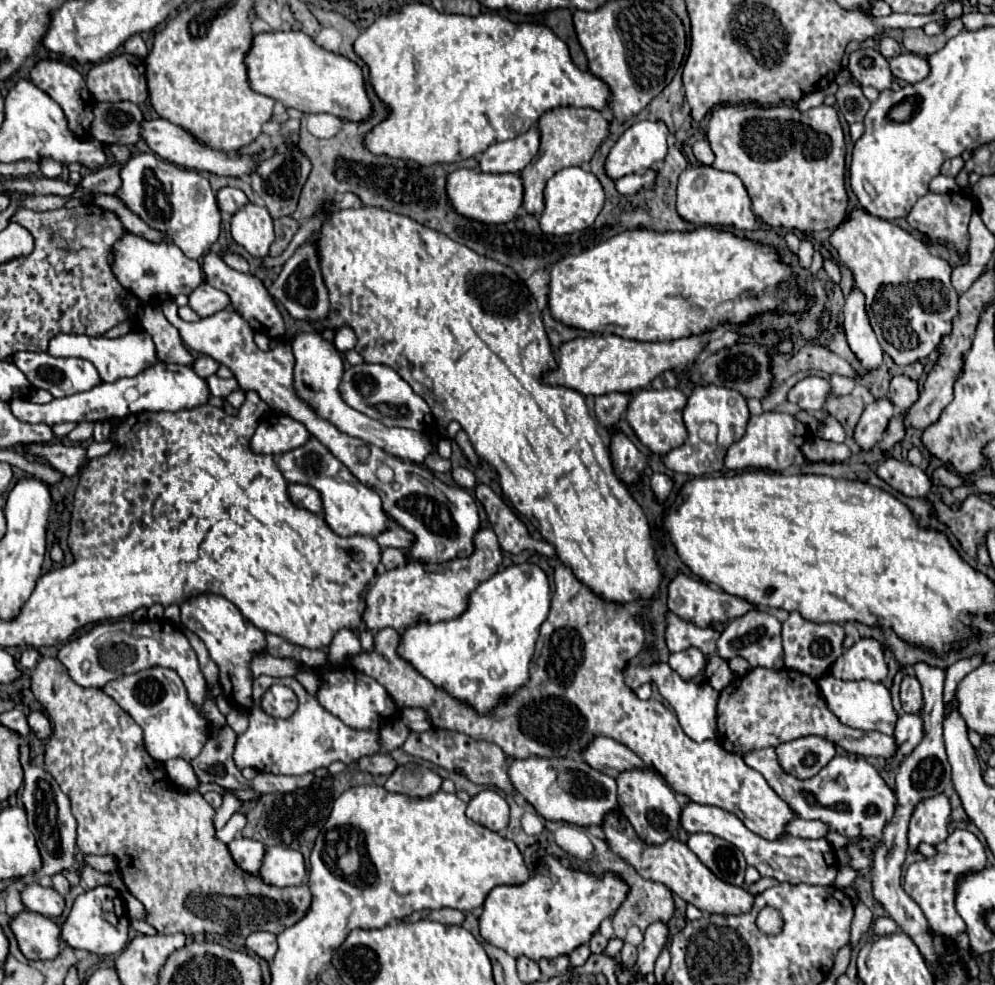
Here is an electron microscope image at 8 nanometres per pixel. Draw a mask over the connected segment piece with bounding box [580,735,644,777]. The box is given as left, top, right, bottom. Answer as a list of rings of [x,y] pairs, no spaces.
[[[594,737],[586,749],[580,751],[580,757],[596,771],[616,777],[622,769],[634,769],[634,765],[644,765],[628,747],[610,739]]]

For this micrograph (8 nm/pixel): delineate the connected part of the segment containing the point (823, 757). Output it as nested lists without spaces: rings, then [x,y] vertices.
[[[800,737],[776,749],[782,767],[794,777],[812,777],[836,755],[836,745],[822,737]]]

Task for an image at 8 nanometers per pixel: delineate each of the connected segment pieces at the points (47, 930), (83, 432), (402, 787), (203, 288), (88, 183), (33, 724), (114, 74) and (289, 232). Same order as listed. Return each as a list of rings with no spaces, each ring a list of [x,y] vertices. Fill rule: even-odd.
[[[24,909],[12,917],[10,929],[26,959],[54,959],[60,953],[60,929],[50,917]]]
[[[78,423],[70,433],[68,433],[68,439],[74,441],[74,443],[88,443],[92,441],[92,429],[94,429],[94,423]]]
[[[418,763],[400,765],[386,781],[386,789],[394,793],[404,793],[410,797],[430,797],[440,791],[442,777]]]
[[[208,283],[198,285],[198,289],[194,289],[194,293],[190,293],[188,299],[190,299],[190,309],[194,309],[200,317],[210,317],[230,307],[230,297]]]
[[[110,165],[106,169],[98,169],[92,171],[90,175],[86,175],[80,181],[82,189],[90,189],[96,193],[116,193],[122,187],[122,179],[120,179],[120,165]]]
[[[32,711],[30,717],[28,717],[28,725],[30,725],[32,733],[34,733],[38,739],[46,739],[46,737],[52,733],[50,719],[48,719],[42,711]]]
[[[118,55],[96,63],[86,75],[86,87],[98,103],[132,101],[144,105],[148,99],[144,61],[132,55]]]
[[[280,217],[274,221],[274,233],[276,239],[270,247],[270,257],[278,257],[282,255],[282,251],[288,247],[288,243],[292,241],[294,233],[298,231],[298,221],[294,217]]]

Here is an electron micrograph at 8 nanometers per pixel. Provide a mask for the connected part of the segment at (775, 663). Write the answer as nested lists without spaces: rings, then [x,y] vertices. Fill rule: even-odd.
[[[752,609],[742,617],[732,619],[726,629],[722,631],[720,639],[716,641],[718,655],[722,659],[734,659],[744,657],[752,667],[766,667],[766,669],[782,669],[782,639],[780,639],[780,621],[764,609]]]

